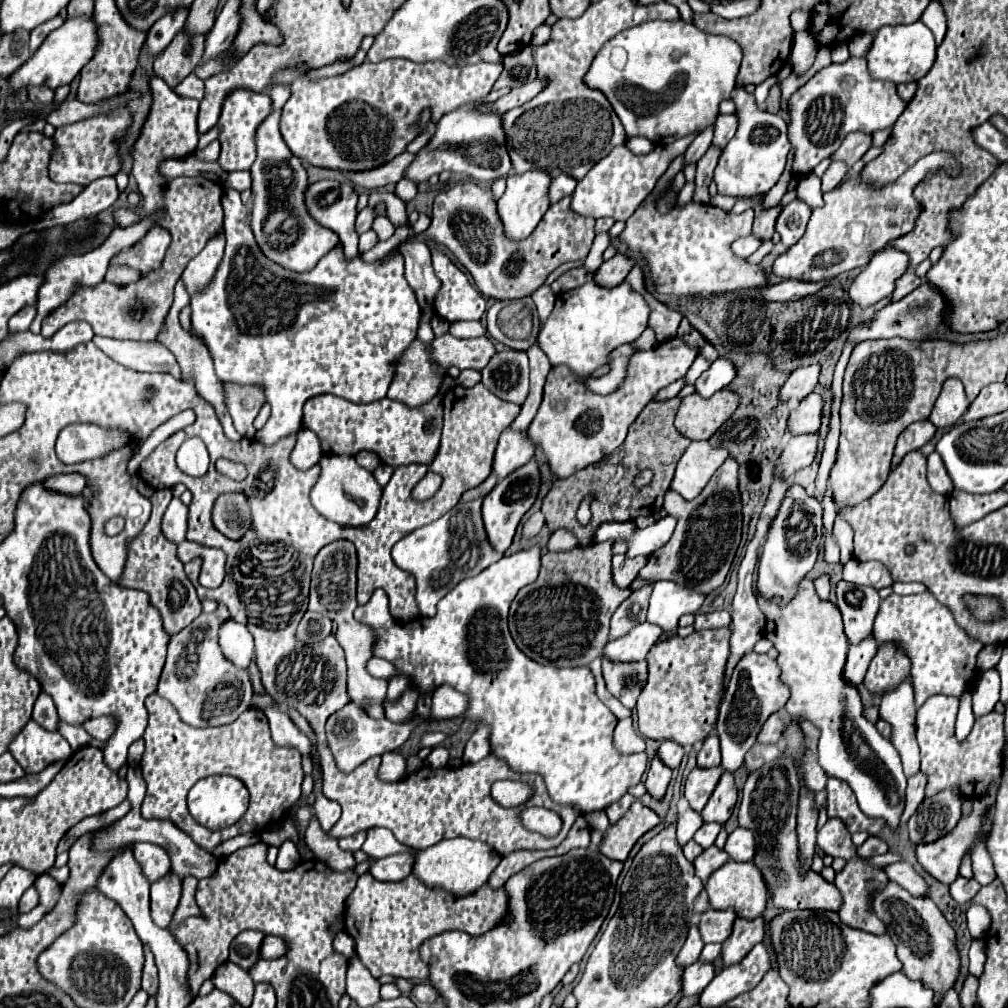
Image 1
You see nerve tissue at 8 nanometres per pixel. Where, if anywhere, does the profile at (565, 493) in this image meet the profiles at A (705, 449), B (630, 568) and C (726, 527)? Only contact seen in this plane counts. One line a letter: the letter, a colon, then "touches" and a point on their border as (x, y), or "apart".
A: touches (676, 464)
B: apart
C: touches (664, 497)

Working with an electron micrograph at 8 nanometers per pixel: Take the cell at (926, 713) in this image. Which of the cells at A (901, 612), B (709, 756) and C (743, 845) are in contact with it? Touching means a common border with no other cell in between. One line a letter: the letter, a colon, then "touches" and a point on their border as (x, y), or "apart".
A: touches (938, 693)
B: apart
C: apart

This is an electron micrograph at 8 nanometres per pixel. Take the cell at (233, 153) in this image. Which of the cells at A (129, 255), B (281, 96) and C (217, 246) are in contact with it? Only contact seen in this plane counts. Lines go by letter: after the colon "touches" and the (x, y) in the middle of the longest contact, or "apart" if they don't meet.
A: apart
B: touches (270, 99)
C: apart

